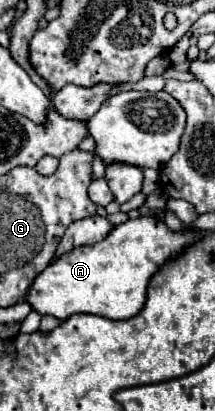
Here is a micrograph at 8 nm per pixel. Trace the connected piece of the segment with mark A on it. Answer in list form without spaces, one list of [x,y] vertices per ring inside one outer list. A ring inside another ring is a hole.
[[[134,218],[118,224],[102,242],[78,246],[50,262],[28,288],[26,302],[40,316],[54,316],[60,322],[72,314],[98,314],[110,320],[136,316],[146,302],[146,286],[152,274],[168,258],[180,254],[198,238],[194,230],[170,232],[156,218]]]

